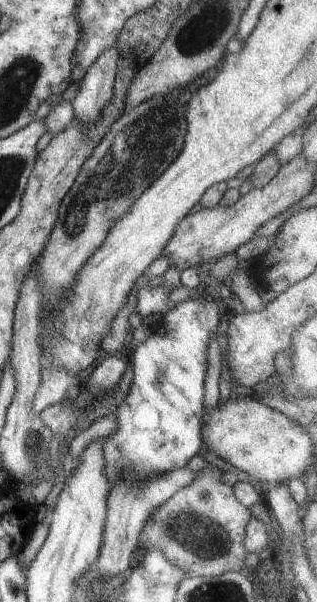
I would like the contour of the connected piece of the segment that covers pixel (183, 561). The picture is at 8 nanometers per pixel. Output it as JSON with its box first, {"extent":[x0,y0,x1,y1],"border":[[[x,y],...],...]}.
{"extent":[140,469,252,577],"border":[[[201,469],[195,478],[183,488],[179,488],[171,498],[155,507],[141,529],[140,550],[161,548],[169,562],[178,565],[187,577],[210,577],[229,571],[240,572],[248,552],[244,545],[246,526],[252,519],[251,511],[237,500],[232,486],[223,482],[223,472]]]}

